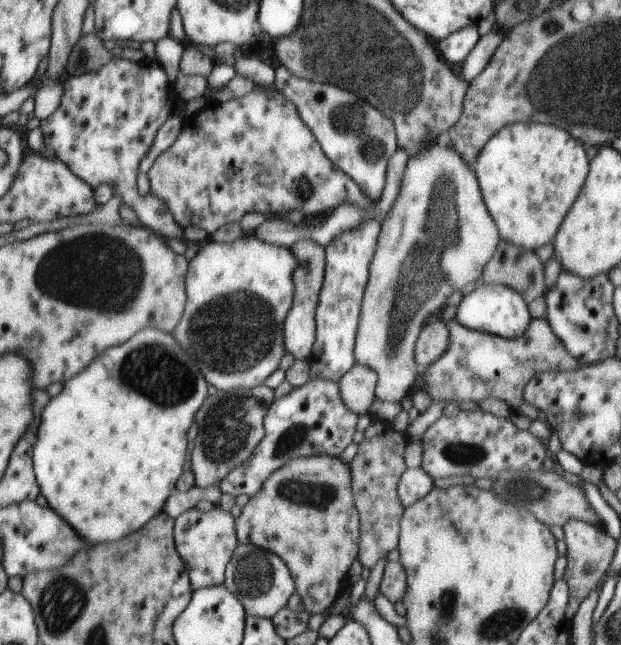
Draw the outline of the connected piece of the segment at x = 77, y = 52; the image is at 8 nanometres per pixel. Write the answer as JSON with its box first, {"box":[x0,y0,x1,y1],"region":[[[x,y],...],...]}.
{"box":[65,32,114,77],"region":[[[92,32],[81,36],[74,45],[65,64],[66,72],[70,77],[85,72],[96,72],[112,57],[114,56],[104,47],[103,40]]]}

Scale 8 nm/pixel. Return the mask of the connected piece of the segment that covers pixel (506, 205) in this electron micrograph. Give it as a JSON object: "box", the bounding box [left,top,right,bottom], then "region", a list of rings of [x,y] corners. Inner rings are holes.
{"box":[472,122,589,251],"region":[[[514,122],[499,130],[472,162],[486,208],[492,215],[499,237],[511,245],[536,251],[540,246],[554,239],[566,213],[576,202],[589,173],[589,160],[578,140],[566,130],[540,122]]]}

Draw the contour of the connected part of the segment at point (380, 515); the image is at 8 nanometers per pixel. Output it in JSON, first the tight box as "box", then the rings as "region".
{"box":[351,420,410,568],"region":[[[372,420],[365,430],[363,441],[357,445],[357,454],[351,460],[351,487],[353,501],[359,514],[359,561],[371,568],[398,546],[399,524],[405,509],[398,498],[397,485],[407,469],[404,449],[410,442],[406,433],[395,430],[390,421]]]}

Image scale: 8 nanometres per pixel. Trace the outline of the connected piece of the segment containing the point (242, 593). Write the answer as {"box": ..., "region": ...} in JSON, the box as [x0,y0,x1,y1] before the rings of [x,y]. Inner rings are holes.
{"box":[224,543,296,619],"region":[[[239,543],[225,569],[224,586],[240,599],[248,617],[271,619],[287,606],[289,598],[296,592],[294,578],[289,566],[274,553]]]}

